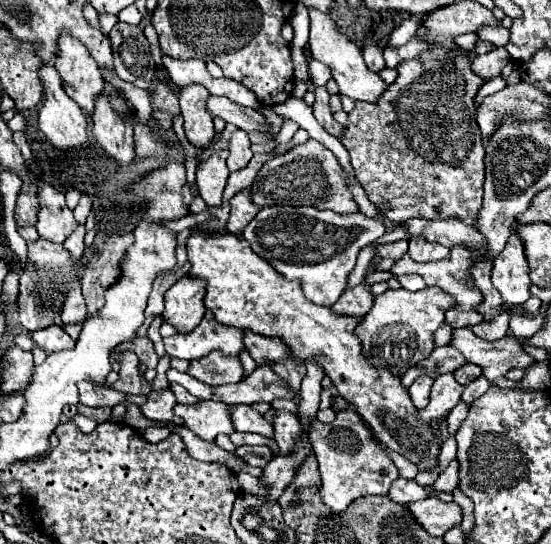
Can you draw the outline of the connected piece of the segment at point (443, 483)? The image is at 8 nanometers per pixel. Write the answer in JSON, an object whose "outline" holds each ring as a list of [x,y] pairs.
{"outline":[[[453,459],[431,487],[435,491],[447,491],[447,493],[451,493],[457,483],[459,483],[459,461]]]}

